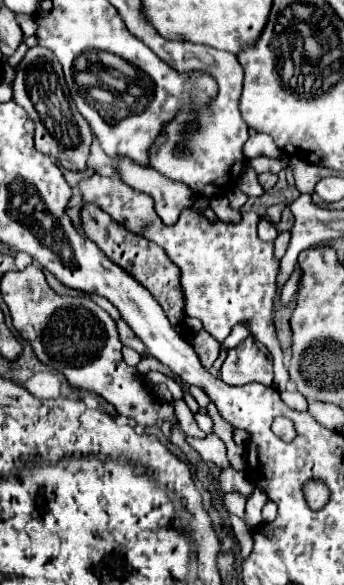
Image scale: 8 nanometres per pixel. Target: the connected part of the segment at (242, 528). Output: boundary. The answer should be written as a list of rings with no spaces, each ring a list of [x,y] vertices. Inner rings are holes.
[[[230,516],[230,524],[232,524],[232,532],[240,544],[240,554],[242,558],[248,558],[252,554],[254,548],[254,538],[252,538],[252,526],[248,526],[246,522],[242,522],[236,516]]]

